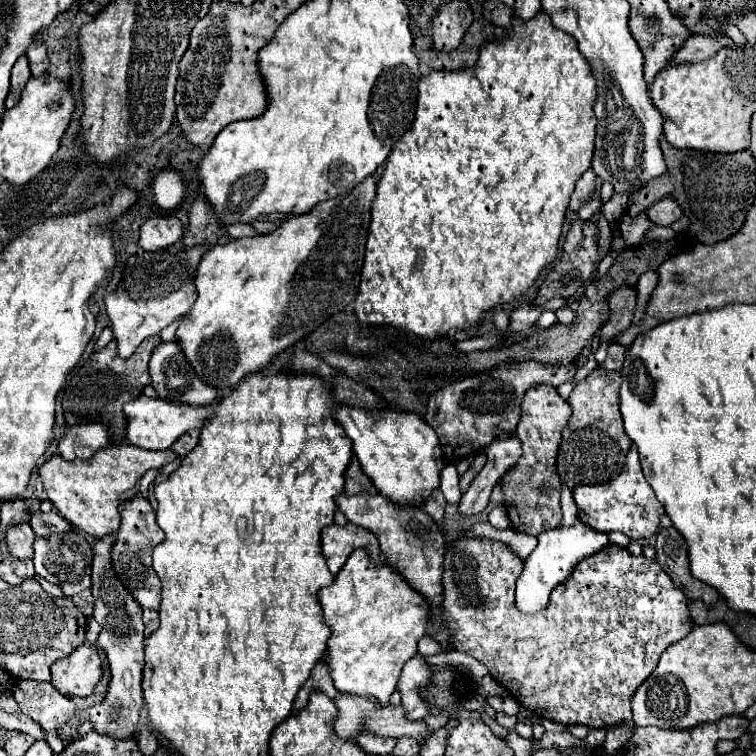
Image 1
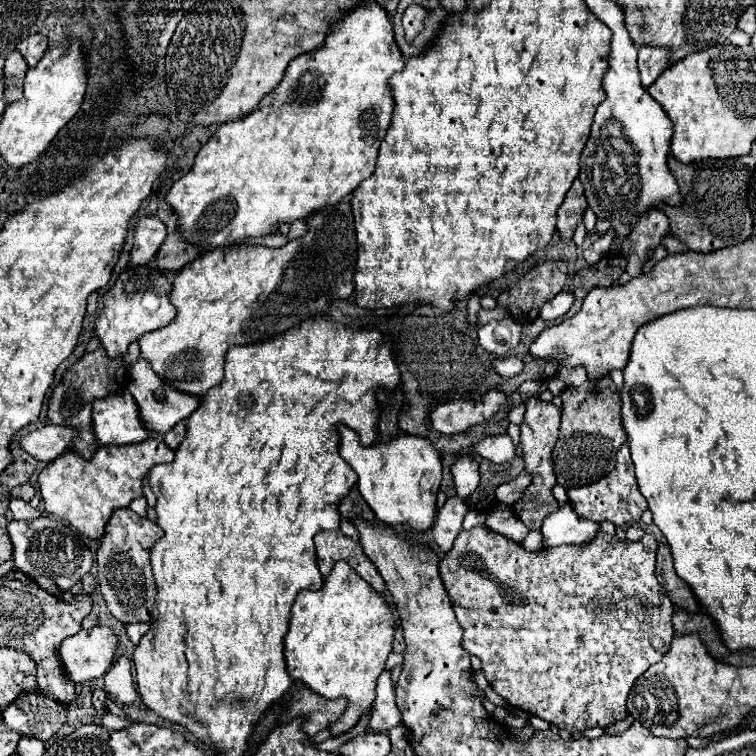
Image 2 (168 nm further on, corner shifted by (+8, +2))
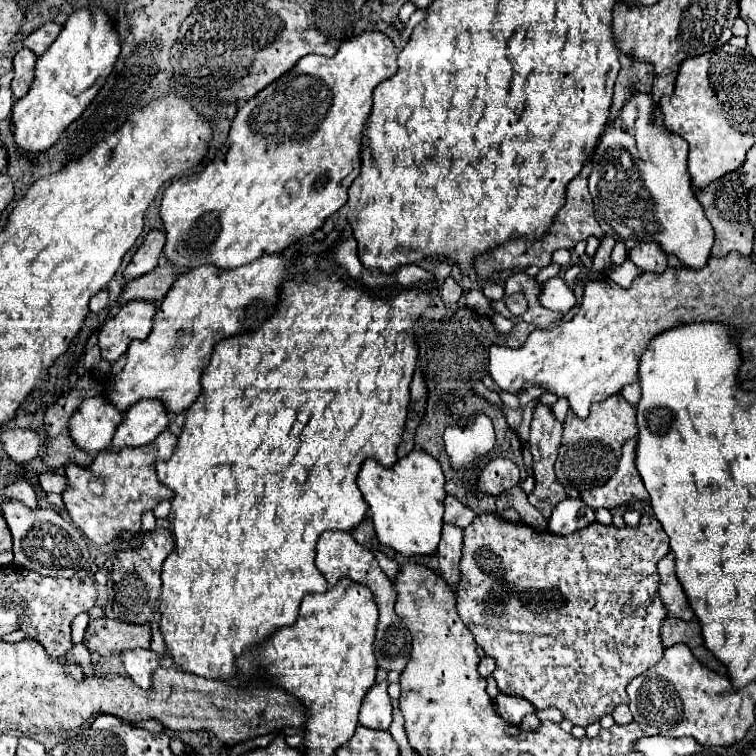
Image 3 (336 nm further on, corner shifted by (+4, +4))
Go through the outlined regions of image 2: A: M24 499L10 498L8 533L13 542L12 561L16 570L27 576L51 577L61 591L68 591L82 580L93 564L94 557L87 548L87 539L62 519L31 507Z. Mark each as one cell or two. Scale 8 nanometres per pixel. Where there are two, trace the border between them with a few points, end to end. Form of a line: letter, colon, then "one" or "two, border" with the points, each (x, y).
A: two, border (42, 515), (31, 520), (9, 519)

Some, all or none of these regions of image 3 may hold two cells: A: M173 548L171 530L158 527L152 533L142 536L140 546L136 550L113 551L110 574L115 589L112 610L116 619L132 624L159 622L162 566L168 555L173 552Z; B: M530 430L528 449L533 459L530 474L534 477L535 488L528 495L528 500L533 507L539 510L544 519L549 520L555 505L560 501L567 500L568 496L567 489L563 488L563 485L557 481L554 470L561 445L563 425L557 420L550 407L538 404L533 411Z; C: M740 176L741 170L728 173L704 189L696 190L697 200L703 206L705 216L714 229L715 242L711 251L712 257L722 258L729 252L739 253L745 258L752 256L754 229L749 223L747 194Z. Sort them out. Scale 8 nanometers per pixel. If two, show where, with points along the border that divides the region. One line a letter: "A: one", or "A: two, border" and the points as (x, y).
A: one
B: one
C: one

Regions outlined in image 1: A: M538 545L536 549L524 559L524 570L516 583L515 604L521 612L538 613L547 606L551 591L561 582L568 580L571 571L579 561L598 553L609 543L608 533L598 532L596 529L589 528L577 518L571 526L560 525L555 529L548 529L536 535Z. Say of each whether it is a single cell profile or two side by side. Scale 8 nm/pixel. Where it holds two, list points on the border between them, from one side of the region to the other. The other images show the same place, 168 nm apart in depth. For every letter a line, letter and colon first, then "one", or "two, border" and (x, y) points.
A: one

